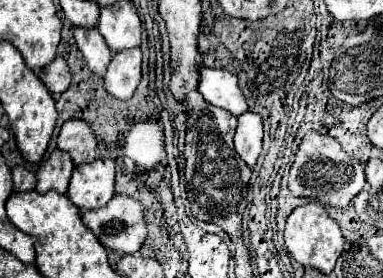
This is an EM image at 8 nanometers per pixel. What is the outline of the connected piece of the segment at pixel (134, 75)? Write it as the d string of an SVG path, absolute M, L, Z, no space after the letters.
M138 47L114 53L104 75L106 91L116 99L130 99L140 83L140 67L142 51Z

